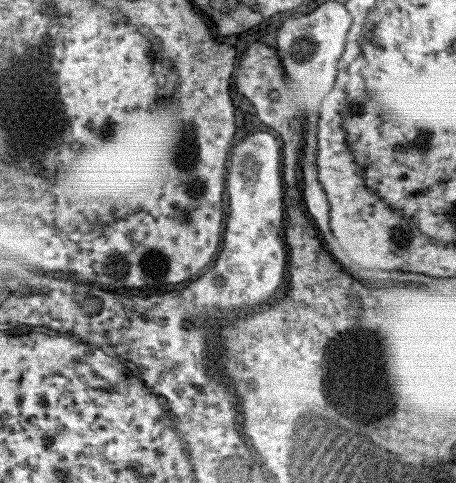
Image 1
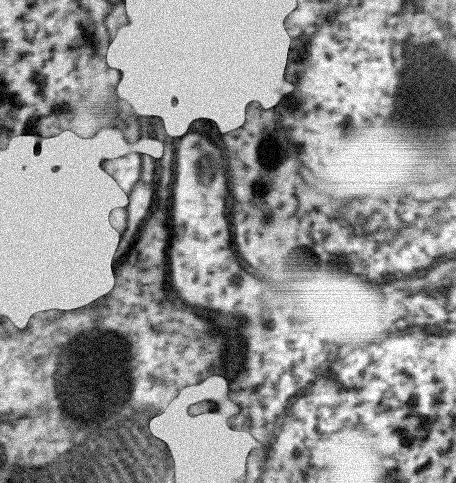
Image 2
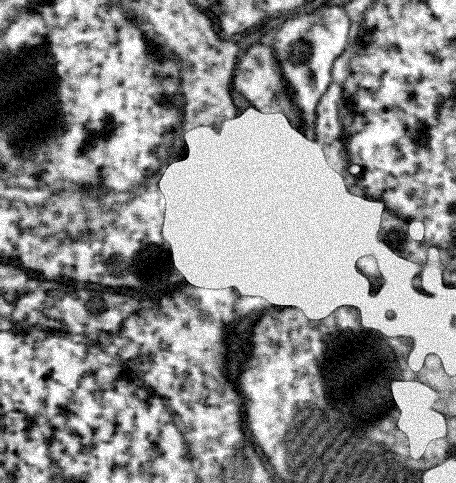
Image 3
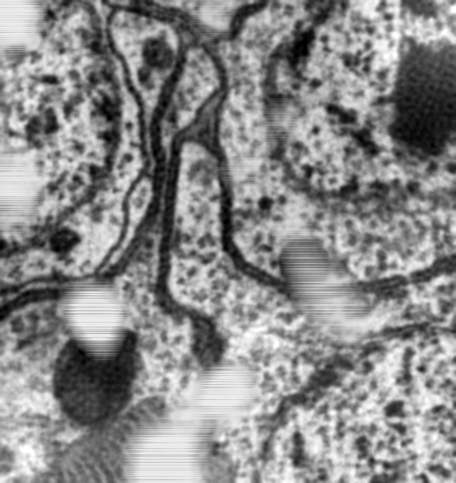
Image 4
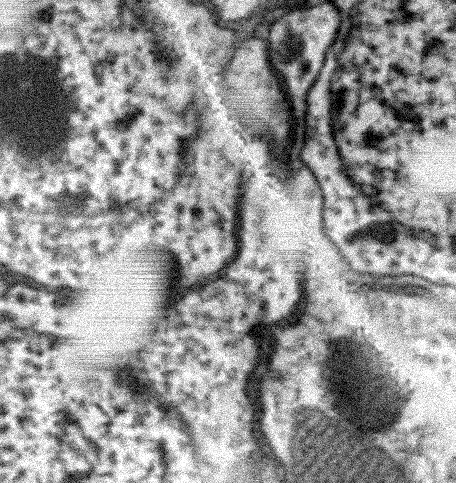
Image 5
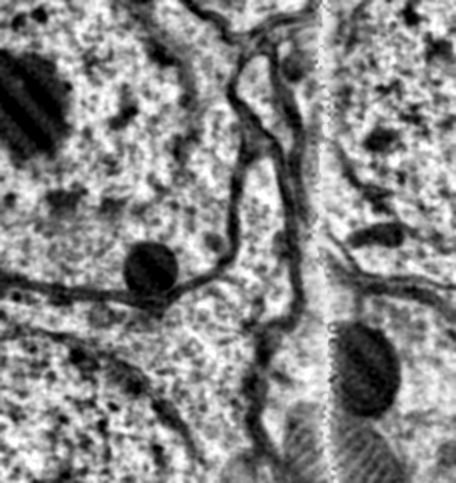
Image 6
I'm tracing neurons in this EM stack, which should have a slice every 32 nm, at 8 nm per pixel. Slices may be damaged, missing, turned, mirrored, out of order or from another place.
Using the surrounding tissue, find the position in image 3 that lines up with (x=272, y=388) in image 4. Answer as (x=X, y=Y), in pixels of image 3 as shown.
(x=183, y=388)

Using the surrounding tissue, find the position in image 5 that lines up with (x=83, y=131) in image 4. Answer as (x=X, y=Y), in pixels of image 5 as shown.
(x=366, y=122)

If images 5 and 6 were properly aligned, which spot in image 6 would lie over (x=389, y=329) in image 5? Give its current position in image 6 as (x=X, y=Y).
(x=399, y=328)

